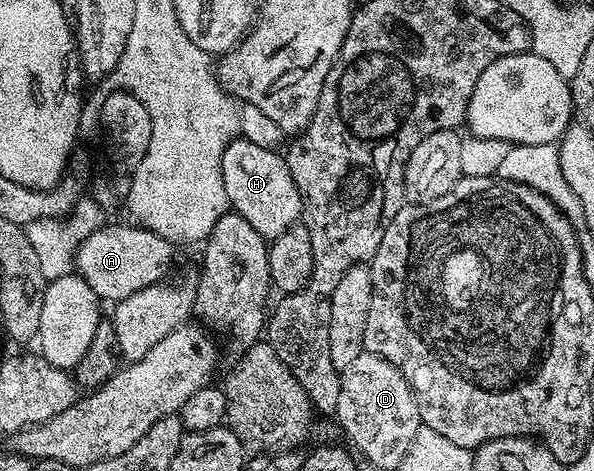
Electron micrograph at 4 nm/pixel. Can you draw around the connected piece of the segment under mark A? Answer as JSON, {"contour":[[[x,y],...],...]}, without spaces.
{"contour":[[[136,223],[128,224],[102,224],[90,237],[83,239],[76,251],[76,272],[102,302],[116,303],[127,299],[127,295],[135,295],[135,291],[143,287],[164,282],[165,272],[173,261],[175,249],[170,241]]]}

